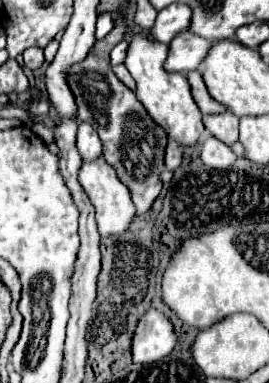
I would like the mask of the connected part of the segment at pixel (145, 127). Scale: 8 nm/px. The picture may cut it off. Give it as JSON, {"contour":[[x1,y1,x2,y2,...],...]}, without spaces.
{"contour":[[116,21,114,29,102,41,96,41,86,61,70,69,68,81,78,103,78,121,88,121,94,125,102,139,106,161,116,169,118,179,130,189,136,211,142,215,150,209,162,189,160,171,164,169,164,147,168,137,152,121,136,95,112,71,110,51,124,37,124,33,126,25,122,21]]}

